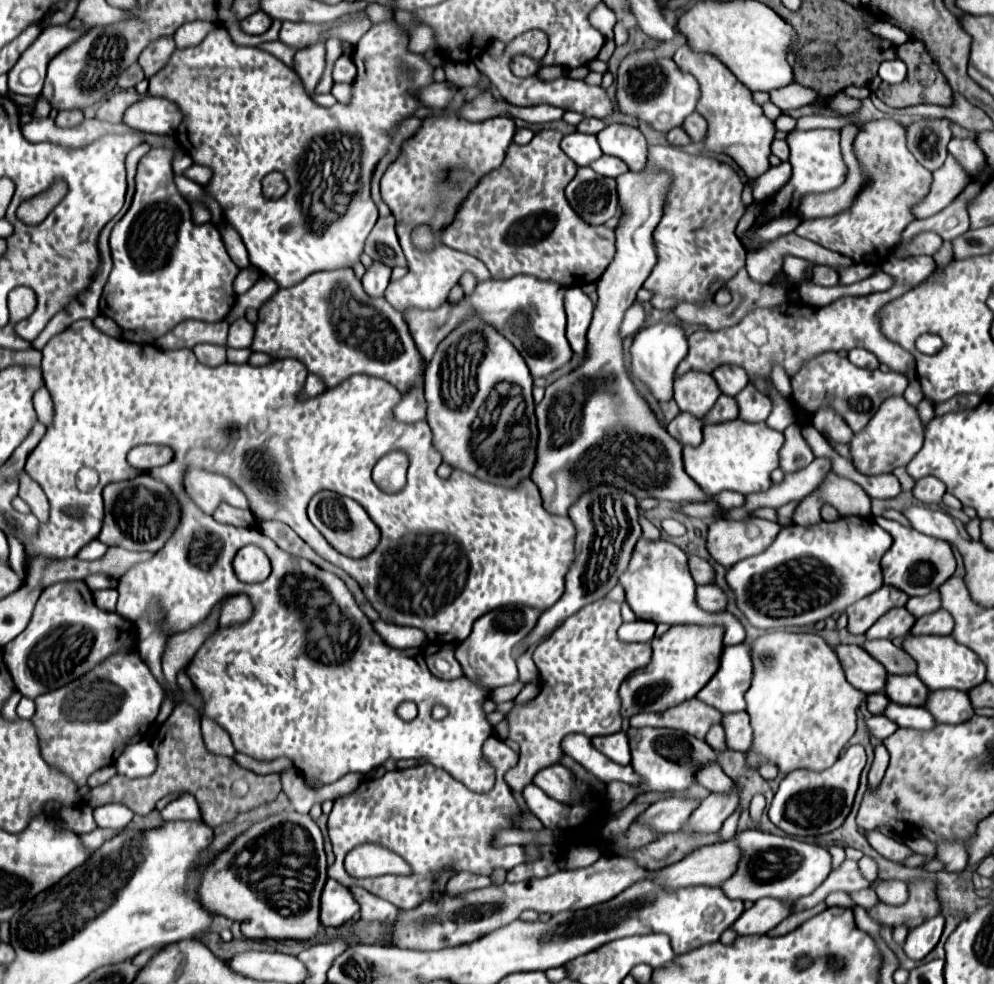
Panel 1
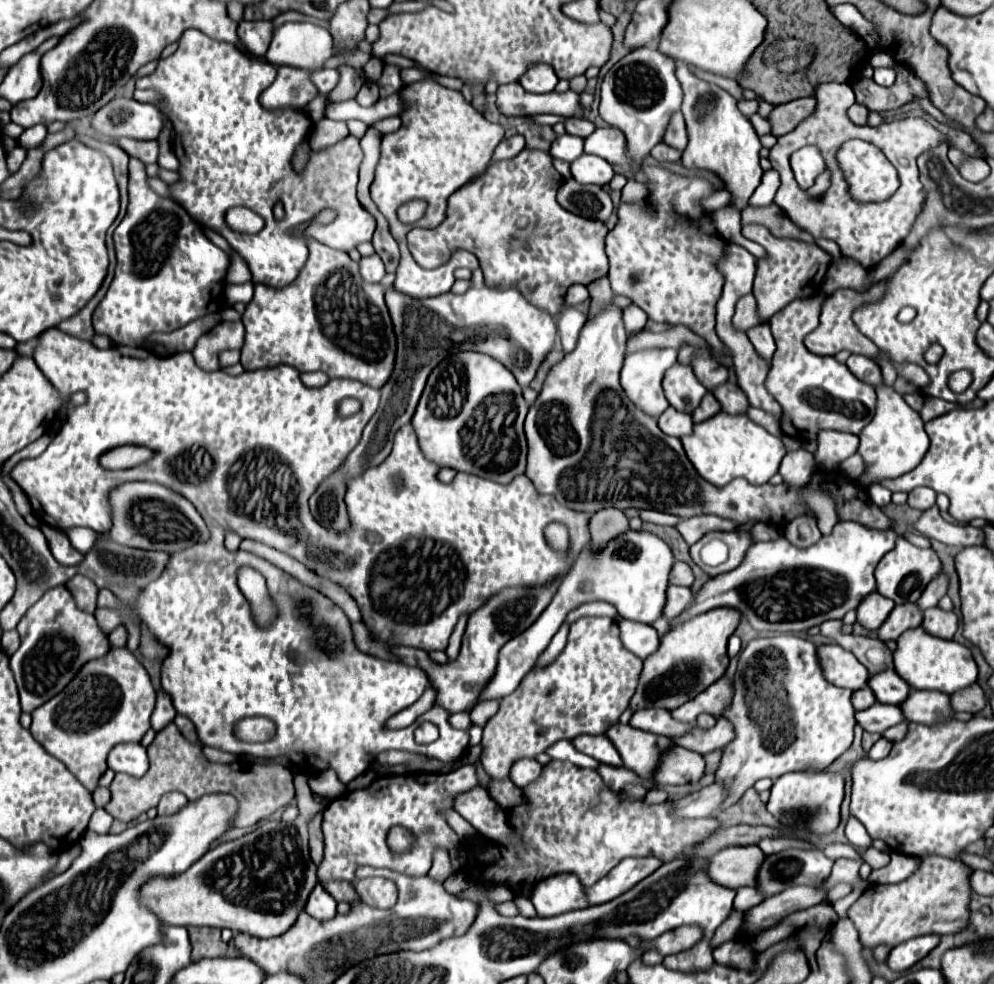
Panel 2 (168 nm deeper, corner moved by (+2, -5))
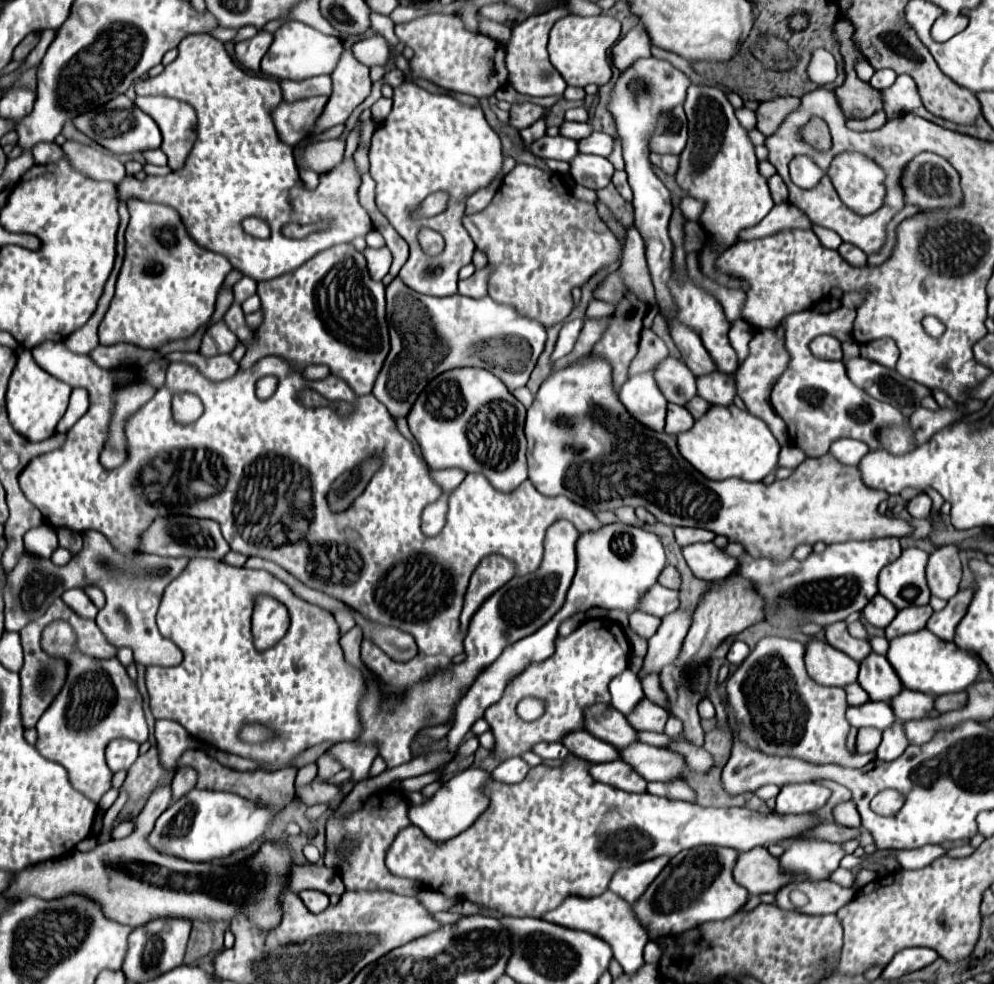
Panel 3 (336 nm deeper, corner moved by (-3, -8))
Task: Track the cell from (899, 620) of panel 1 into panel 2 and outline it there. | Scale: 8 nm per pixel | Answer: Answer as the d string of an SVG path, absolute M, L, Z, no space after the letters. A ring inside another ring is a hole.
M904 603L892 609L888 619L882 623L882 627L876 633L882 641L890 641L890 639L898 639L908 629L920 627L920 623L922 623L920 609L914 603Z

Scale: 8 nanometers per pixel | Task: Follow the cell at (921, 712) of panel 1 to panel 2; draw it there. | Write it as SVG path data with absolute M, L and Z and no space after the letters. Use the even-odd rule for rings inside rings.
M874 703L874 707L856 713L856 721L864 731L882 733L888 727L894 727L904 721L900 707L886 707L884 703Z

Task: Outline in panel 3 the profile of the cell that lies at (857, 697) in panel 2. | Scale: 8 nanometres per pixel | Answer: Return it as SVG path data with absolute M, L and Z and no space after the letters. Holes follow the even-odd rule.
M853 682L851 686L847 686L845 692L847 692L847 704L851 704L851 706L861 706L863 702L869 700L867 692L857 682Z

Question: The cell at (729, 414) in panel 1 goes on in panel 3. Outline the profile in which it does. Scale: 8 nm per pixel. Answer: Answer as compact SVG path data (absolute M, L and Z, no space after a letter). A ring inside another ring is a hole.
M695 396L695 398L691 398L691 402L687 402L685 404L685 408L691 412L691 416L693 418L701 418L707 410L709 410L709 402L707 400L703 400L703 398L699 398L699 396Z

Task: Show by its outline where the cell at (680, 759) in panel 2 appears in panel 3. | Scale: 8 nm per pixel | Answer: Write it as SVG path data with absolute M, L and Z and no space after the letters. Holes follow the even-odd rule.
M633 742L633 746L617 752L647 782L671 782L681 778L685 770L685 760L679 754L643 742Z

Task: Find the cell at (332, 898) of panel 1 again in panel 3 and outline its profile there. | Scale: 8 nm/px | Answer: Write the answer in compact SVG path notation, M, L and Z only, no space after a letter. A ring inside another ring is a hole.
M303 890L303 892L299 892L299 898L311 912L321 912L329 906L329 896L319 894L319 890Z

